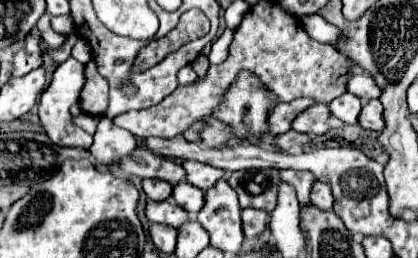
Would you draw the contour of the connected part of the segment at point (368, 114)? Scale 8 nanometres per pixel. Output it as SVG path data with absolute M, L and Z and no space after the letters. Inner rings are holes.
M374 99L374 101L368 101L366 105L362 105L358 123L360 123L360 127L364 127L364 129L382 131L382 127L384 127L384 119L382 119L382 103L380 103L378 99Z

